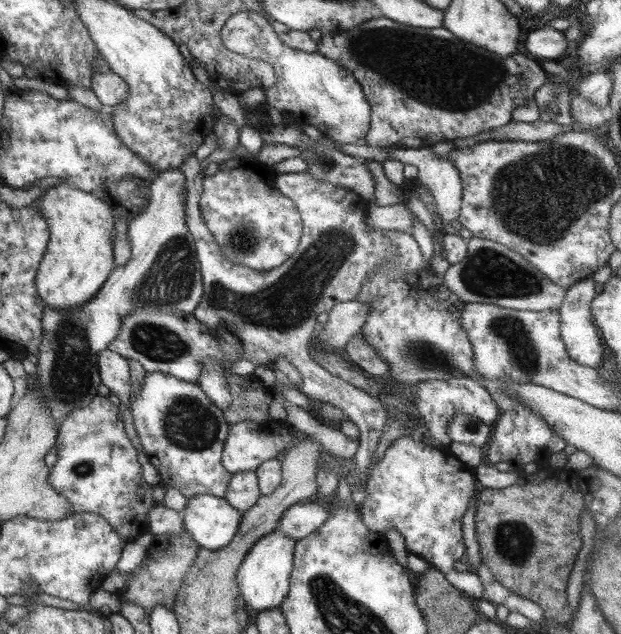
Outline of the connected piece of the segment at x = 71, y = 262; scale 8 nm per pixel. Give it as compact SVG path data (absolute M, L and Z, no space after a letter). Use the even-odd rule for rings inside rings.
M67 183L52 187L38 198L37 207L49 226L47 251L36 273L35 286L45 305L54 311L80 307L96 295L115 269L113 240L115 214L108 203Z

